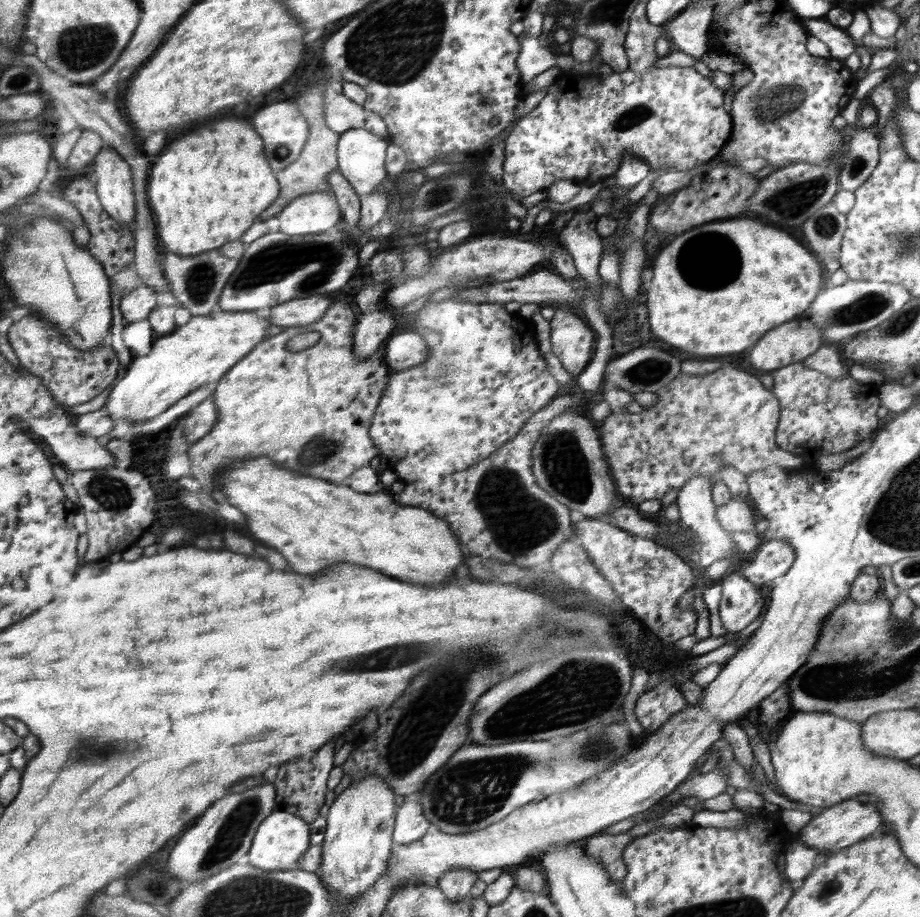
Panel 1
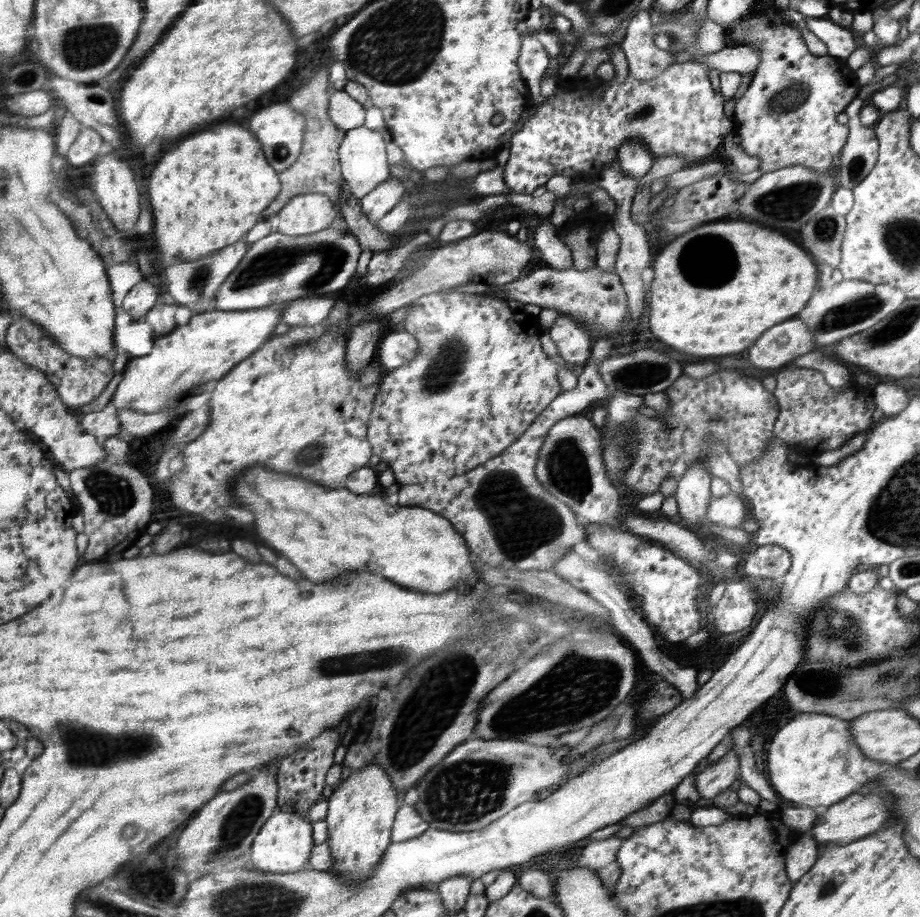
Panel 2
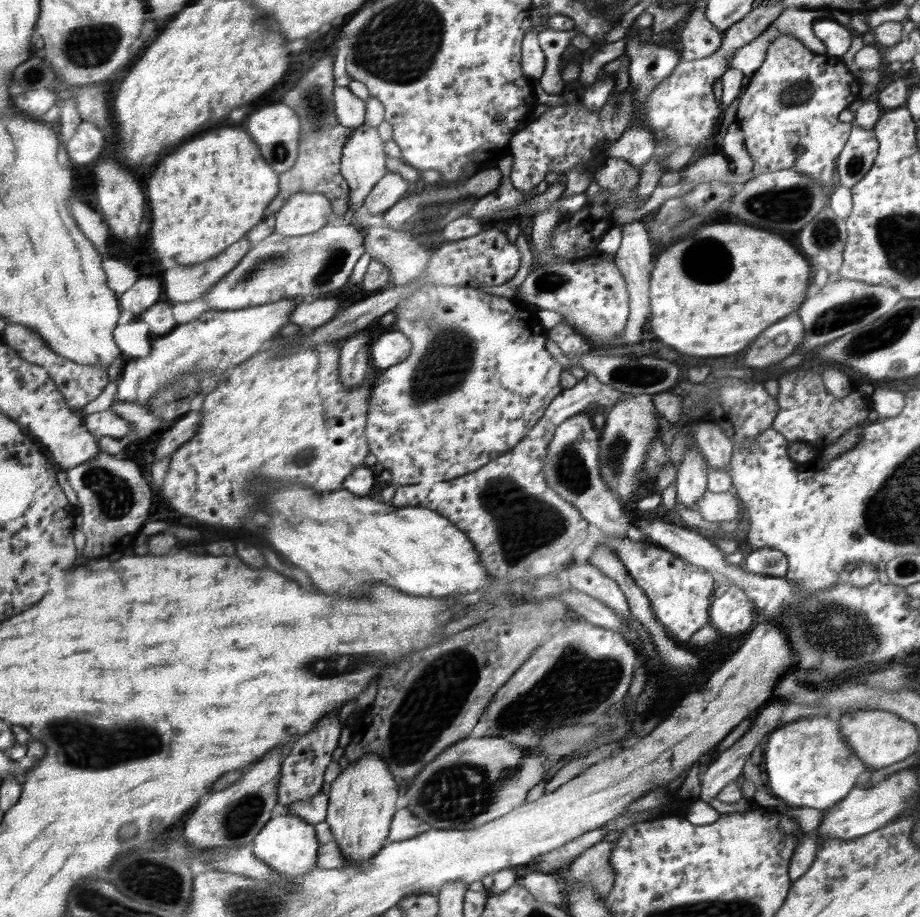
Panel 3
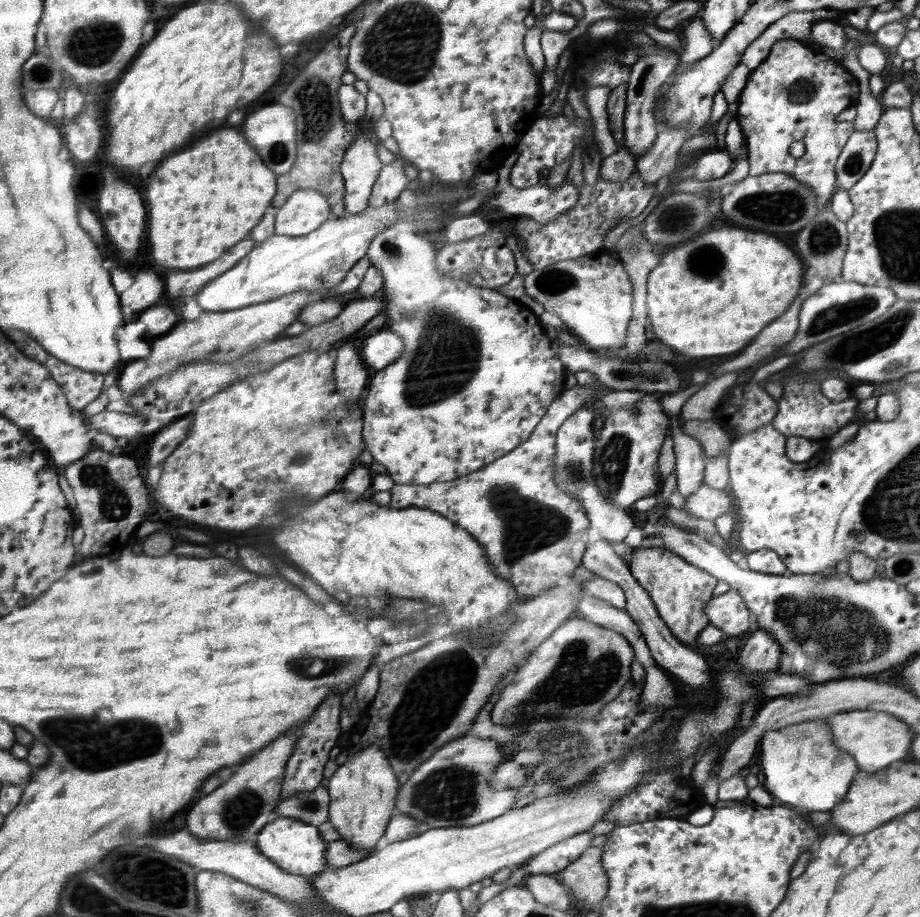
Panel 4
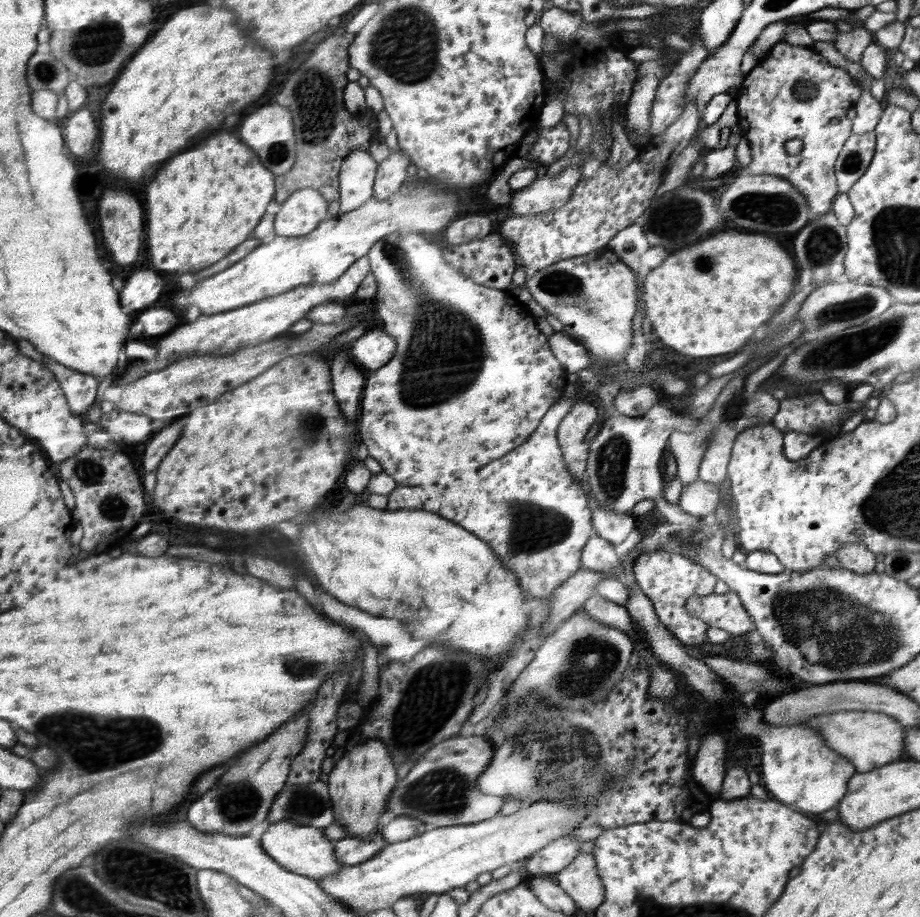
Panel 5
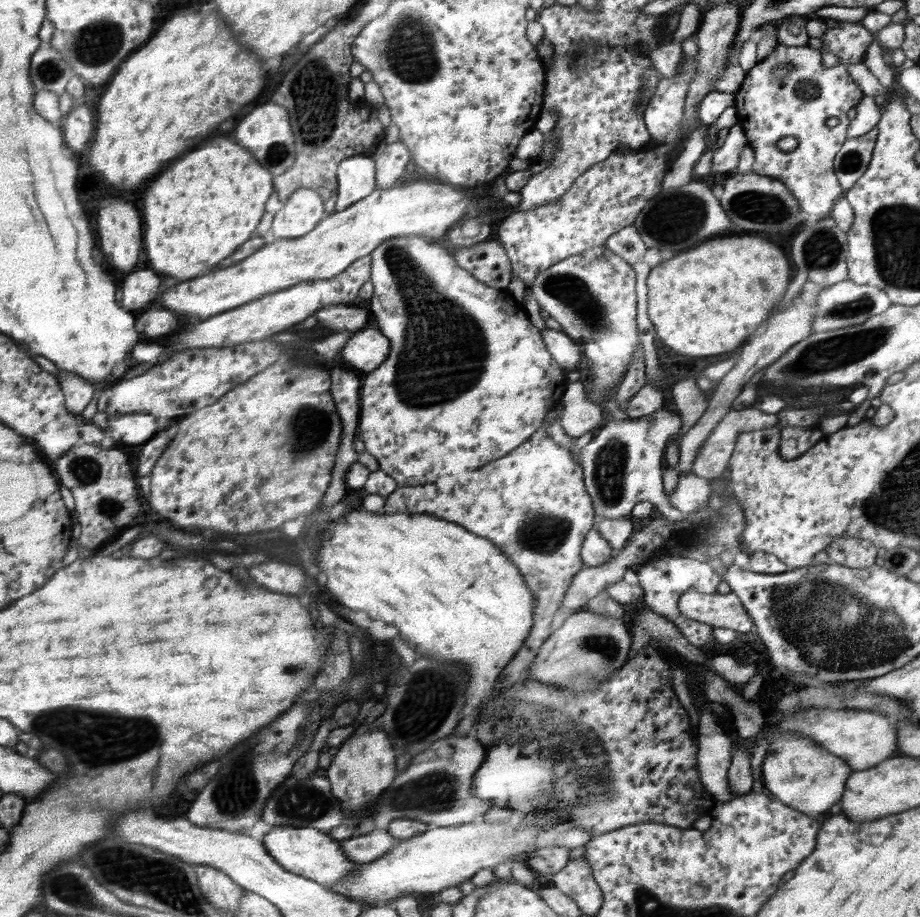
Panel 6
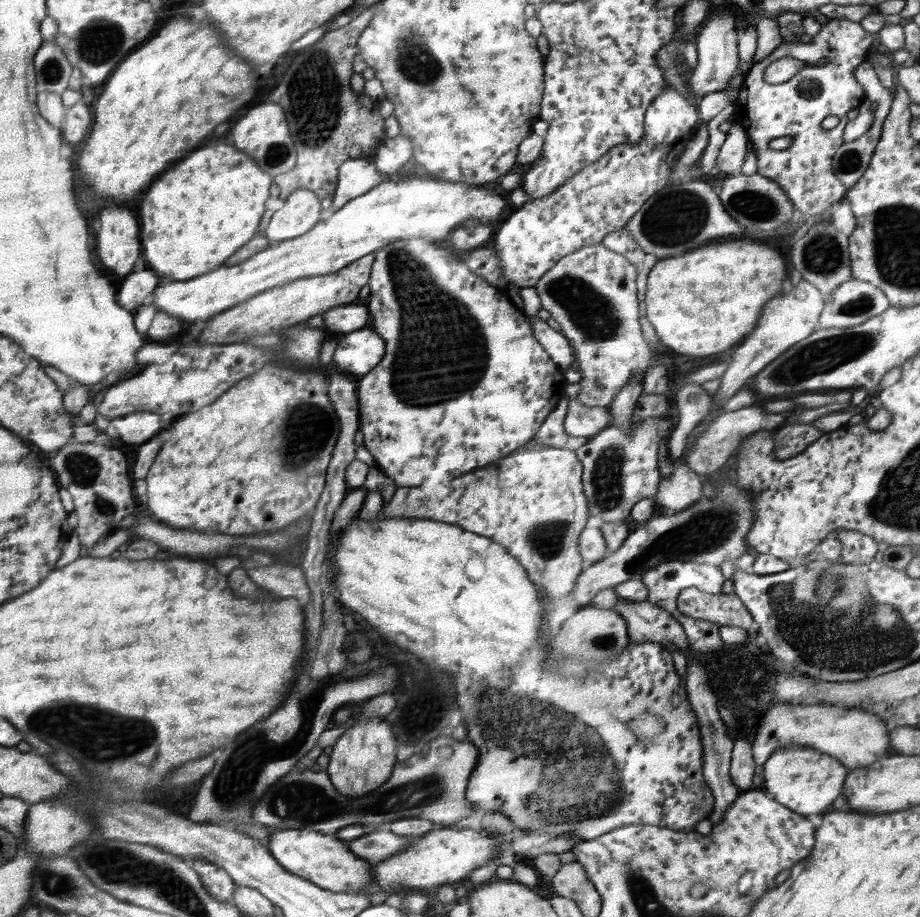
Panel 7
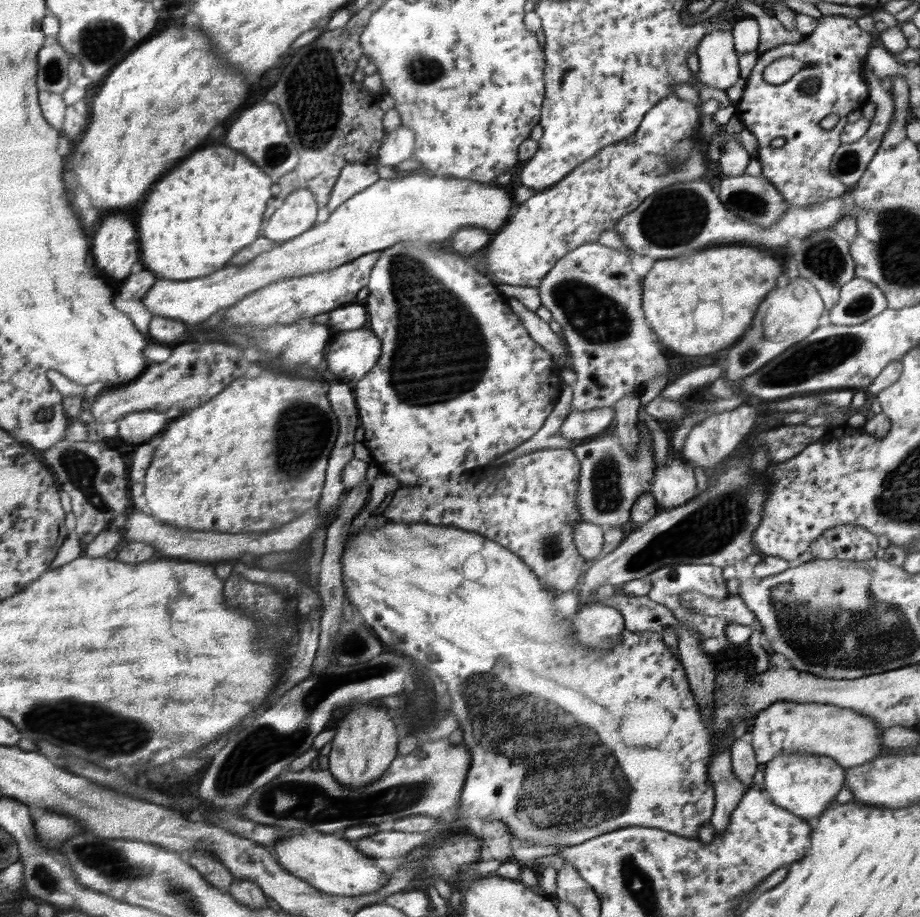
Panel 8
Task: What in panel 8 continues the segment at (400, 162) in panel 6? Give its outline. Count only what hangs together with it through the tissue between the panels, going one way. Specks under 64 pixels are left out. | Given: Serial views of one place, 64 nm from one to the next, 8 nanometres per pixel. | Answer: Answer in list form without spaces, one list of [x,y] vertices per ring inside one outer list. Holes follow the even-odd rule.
[[[401,124],[396,130],[389,132],[379,150],[378,163],[382,166],[397,168],[403,160],[411,158],[415,148],[415,132]]]

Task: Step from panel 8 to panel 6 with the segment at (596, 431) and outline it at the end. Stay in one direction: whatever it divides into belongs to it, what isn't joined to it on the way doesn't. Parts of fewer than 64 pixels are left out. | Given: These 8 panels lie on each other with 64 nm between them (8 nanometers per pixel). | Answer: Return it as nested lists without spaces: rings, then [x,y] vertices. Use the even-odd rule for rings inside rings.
[[[579,380],[568,384],[568,390],[562,396],[562,429],[570,438],[578,439],[602,428],[602,406],[590,402],[585,393],[586,383]]]

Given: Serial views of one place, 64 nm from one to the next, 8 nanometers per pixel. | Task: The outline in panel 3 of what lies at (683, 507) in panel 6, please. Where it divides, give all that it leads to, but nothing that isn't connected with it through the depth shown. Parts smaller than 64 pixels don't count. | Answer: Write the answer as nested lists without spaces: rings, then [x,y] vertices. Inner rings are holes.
[[[728,491],[724,493],[704,492],[699,502],[695,504],[695,510],[698,510],[706,522],[720,523],[743,516],[739,499]]]

